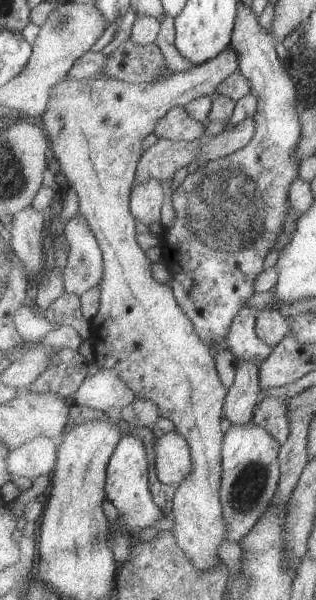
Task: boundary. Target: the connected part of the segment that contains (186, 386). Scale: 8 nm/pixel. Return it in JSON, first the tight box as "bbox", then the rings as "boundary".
{"bbox":[42,48,242,570],"boundary":[[[234,48],[226,49],[220,56],[216,56],[212,60],[201,64],[200,66],[192,67],[192,70],[186,70],[186,72],[173,73],[168,78],[162,78],[153,83],[129,83],[123,80],[107,77],[106,75],[98,76],[98,78],[88,78],[88,80],[78,80],[76,78],[64,78],[60,84],[56,84],[52,88],[52,96],[50,98],[49,108],[46,113],[42,116],[43,127],[46,128],[46,134],[50,136],[51,148],[55,154],[55,158],[59,163],[63,174],[66,176],[68,185],[74,190],[78,196],[78,212],[79,215],[86,217],[94,236],[100,243],[103,258],[105,262],[105,275],[100,282],[101,290],[101,302],[100,312],[93,318],[94,328],[96,328],[96,338],[102,340],[107,347],[107,352],[98,352],[94,354],[94,361],[96,362],[99,369],[113,370],[134,392],[138,399],[148,399],[154,402],[158,408],[160,408],[160,414],[164,418],[168,418],[176,426],[176,432],[186,437],[189,441],[191,452],[193,453],[193,471],[186,477],[186,480],[178,487],[174,497],[174,508],[173,518],[175,521],[175,527],[173,533],[178,540],[178,546],[188,554],[188,558],[196,564],[196,568],[200,570],[208,570],[212,568],[216,563],[220,562],[220,554],[222,547],[225,547],[229,543],[229,525],[225,517],[225,508],[221,501],[221,486],[223,481],[223,444],[225,443],[226,425],[224,423],[225,415],[225,400],[229,396],[229,389],[222,382],[220,374],[216,372],[216,356],[214,350],[210,347],[210,344],[206,344],[202,340],[201,336],[198,336],[198,330],[195,328],[193,320],[185,313],[185,309],[178,304],[177,297],[174,294],[174,290],[169,283],[160,283],[152,276],[152,263],[150,258],[146,256],[146,252],[140,248],[140,244],[136,242],[136,218],[134,218],[133,212],[130,208],[131,194],[133,192],[134,185],[136,183],[137,168],[144,154],[146,148],[144,148],[144,140],[146,136],[154,134],[154,130],[158,126],[158,121],[162,120],[176,107],[187,107],[192,101],[198,100],[205,96],[215,96],[218,92],[218,86],[228,80],[229,76],[237,73],[241,68],[242,56],[238,54],[238,50]]]}

